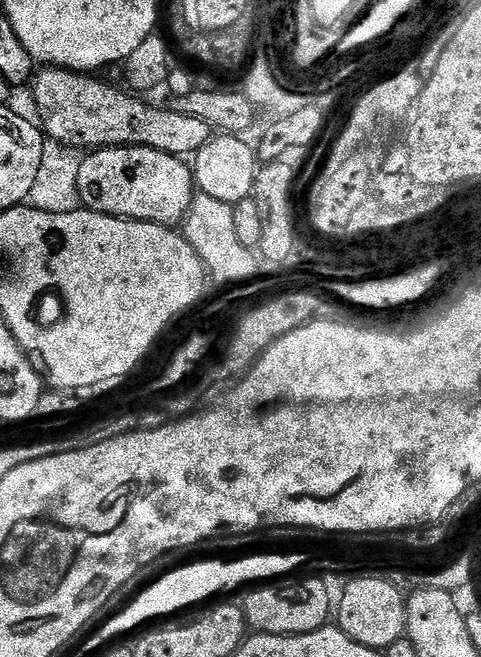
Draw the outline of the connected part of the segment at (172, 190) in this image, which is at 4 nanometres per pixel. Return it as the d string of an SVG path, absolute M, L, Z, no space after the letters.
M102 148L85 155L78 173L80 202L89 212L176 226L188 215L194 195L191 167L181 157L153 148Z

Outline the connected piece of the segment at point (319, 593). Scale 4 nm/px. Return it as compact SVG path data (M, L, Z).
M320 578L299 580L286 586L266 586L242 597L247 627L256 634L301 636L325 627L334 612L334 596Z

